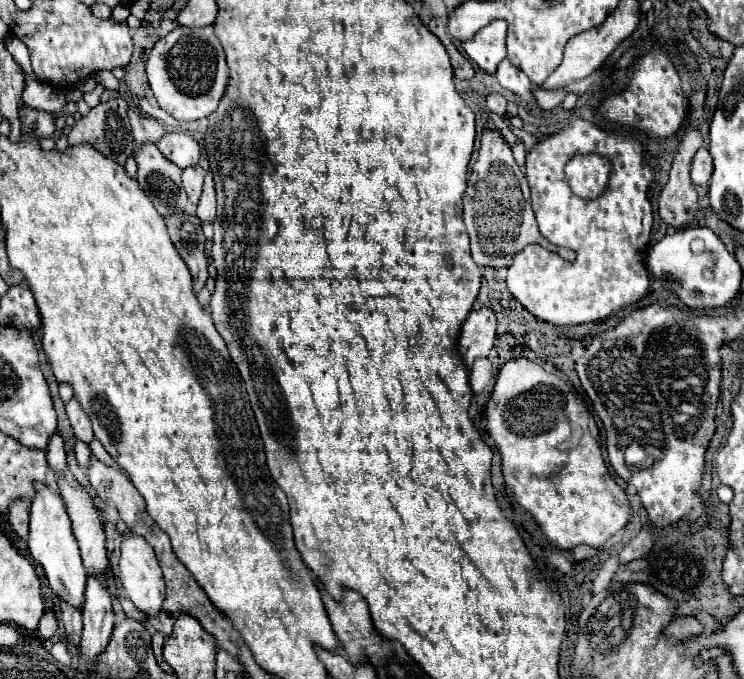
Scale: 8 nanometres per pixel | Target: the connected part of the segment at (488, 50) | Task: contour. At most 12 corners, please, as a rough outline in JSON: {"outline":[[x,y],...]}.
{"outline":[[507,22],[481,28],[463,50],[481,70],[495,74],[507,56]]}

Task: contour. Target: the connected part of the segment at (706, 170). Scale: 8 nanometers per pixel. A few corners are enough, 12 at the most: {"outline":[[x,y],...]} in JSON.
{"outline":[[699,148],[691,164],[691,180],[697,186],[709,184],[713,158]]}

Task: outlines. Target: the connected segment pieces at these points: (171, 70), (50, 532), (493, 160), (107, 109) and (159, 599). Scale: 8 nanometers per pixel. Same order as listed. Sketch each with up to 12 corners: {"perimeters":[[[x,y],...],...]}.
{"perimeters":[[[213,26],[175,28],[147,66],[175,120],[207,118],[229,84]],[[33,482],[29,552],[81,610],[87,576],[65,504]],[[495,130],[463,198],[471,254],[501,270],[545,248],[527,180]],[[125,98],[101,102],[67,136],[125,164],[135,142]],[[135,534],[121,546],[121,584],[145,616],[161,612],[165,580]]]}

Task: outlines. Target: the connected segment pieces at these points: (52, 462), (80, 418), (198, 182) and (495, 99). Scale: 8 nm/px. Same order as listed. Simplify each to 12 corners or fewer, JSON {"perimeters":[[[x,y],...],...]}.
{"perimeters":[[[53,432],[47,462],[53,472],[65,474],[65,448],[59,432]],[[77,398],[65,404],[75,436],[85,444],[93,440],[89,416]],[[201,166],[183,170],[183,186],[193,204],[201,198],[205,170]],[[501,94],[487,96],[487,108],[505,114],[507,100]]]}

